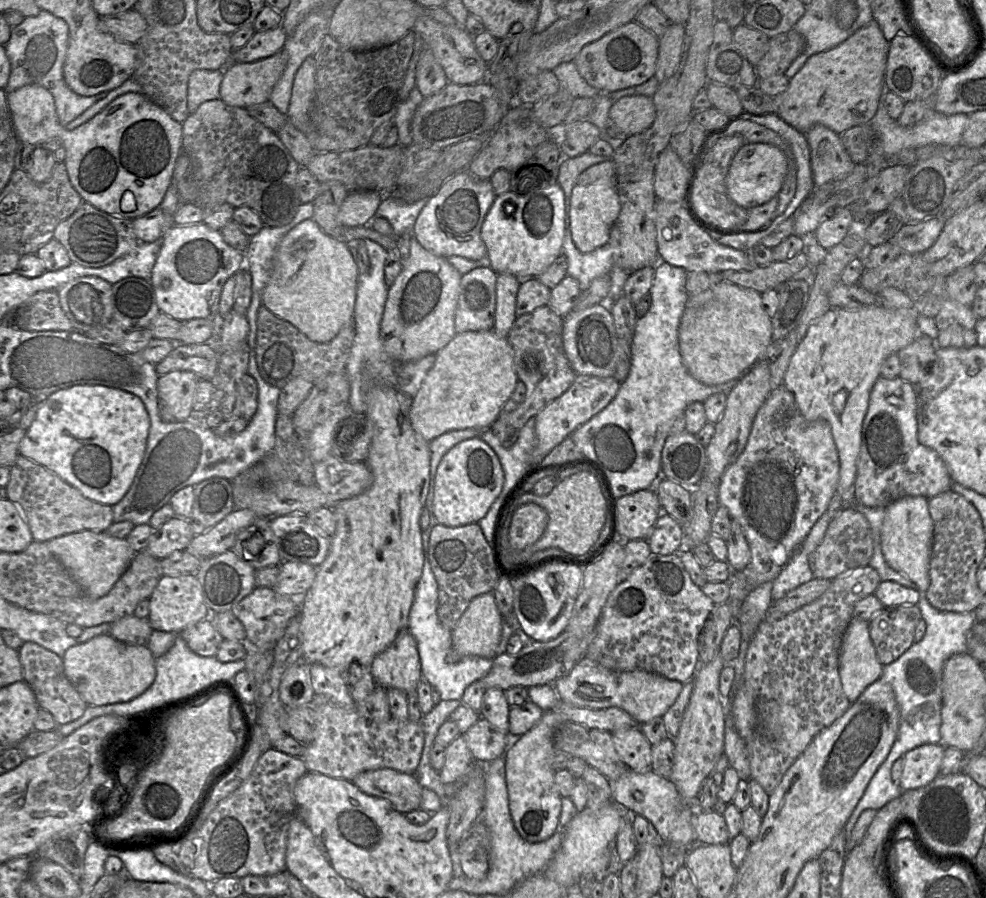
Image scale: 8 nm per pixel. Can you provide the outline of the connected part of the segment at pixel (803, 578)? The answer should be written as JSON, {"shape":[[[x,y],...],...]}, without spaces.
{"shape":[[[826,511],[823,513],[778,577],[772,582],[771,598],[773,601],[783,598],[788,592],[814,578],[809,566],[809,555],[821,543],[833,517],[829,516]]]}

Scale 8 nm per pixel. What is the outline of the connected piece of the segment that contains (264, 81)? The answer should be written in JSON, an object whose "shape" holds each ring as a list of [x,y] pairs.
{"shape":[[[283,48],[273,56],[251,63],[233,63],[223,72],[220,99],[227,105],[248,108],[269,100],[287,64]]]}

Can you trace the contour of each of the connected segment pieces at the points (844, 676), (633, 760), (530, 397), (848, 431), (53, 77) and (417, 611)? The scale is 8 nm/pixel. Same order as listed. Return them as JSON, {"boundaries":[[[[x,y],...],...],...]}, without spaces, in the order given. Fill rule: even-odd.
{"boundaries":[[[[852,618],[844,632],[839,654],[839,676],[850,703],[881,677],[883,667],[870,638],[869,621]]],[[[640,727],[619,729],[612,733],[615,749],[632,770],[650,770],[652,747]]],[[[548,305],[539,307],[531,313],[517,317],[507,337],[513,349],[515,372],[518,380],[526,386],[526,396],[514,411],[500,412],[489,427],[505,448],[512,447],[527,421],[560,397],[577,377],[563,347],[563,319],[564,317],[556,314]]],[[[880,305],[868,306],[864,308],[831,308],[826,314],[824,314],[821,318],[815,321],[808,329],[806,335],[798,344],[795,352],[790,358],[788,368],[785,372],[783,385],[793,393],[795,397],[796,404],[801,412],[801,414],[810,421],[815,420],[824,420],[826,421],[831,428],[833,440],[835,442],[835,446],[838,452],[839,457],[839,480],[838,486],[836,490],[835,496],[839,496],[842,498],[842,502],[844,505],[853,505],[853,485],[855,482],[856,476],[856,465],[857,465],[857,458],[860,451],[861,439],[862,439],[862,424],[864,417],[866,415],[868,409],[868,402],[871,389],[880,377],[880,369],[883,365],[883,362],[886,360],[888,356],[893,353],[898,353],[902,348],[907,346],[910,342],[912,342],[918,335],[918,327],[917,327],[917,312],[914,309],[888,309],[886,307]],[[844,391],[846,394],[846,403],[843,411],[841,413],[836,413],[833,406],[833,399],[834,396],[840,392]]],[[[41,10],[36,16],[25,17],[19,25],[13,27],[10,39],[5,45],[10,61],[10,77],[5,88],[6,92],[9,93],[30,84],[46,88],[54,98],[58,120],[64,127],[108,94],[108,92],[101,92],[94,96],[82,96],[67,86],[63,68],[68,49],[68,38],[68,24],[50,12]]],[[[425,557],[422,574],[415,589],[413,603],[410,609],[407,629],[417,643],[421,663],[422,679],[439,692],[441,700],[461,701],[465,689],[475,681],[479,681],[491,670],[493,660],[469,656],[457,663],[446,662],[446,656],[452,647],[452,635],[439,621],[438,584],[432,572],[428,557]]]]}

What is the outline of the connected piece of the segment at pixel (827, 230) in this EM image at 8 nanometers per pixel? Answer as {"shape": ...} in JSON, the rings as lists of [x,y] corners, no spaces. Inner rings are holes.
{"shape":[[[851,207],[835,209],[814,232],[819,244],[827,251],[839,244],[846,236],[853,219],[854,211]]]}

